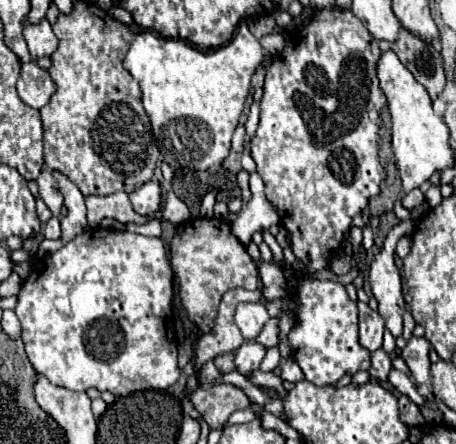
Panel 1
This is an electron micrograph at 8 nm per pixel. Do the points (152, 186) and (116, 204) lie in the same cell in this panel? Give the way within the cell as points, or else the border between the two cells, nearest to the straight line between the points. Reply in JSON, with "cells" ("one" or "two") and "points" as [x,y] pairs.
{"cells":"two","points":[[127,193],[127,197],[129,197],[130,199],[132,208],[138,214],[152,215],[153,213],[156,213],[159,210]]}

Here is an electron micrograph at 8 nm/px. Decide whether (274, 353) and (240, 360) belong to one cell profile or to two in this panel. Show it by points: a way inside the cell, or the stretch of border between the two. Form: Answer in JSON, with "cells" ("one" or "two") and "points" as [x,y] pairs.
{"cells":"two","points":[[260,369],[260,364],[262,363],[264,356],[266,355],[267,349]]}

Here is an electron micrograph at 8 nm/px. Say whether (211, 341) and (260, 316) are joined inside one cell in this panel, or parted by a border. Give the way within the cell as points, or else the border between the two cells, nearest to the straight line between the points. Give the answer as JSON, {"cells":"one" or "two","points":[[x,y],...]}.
{"cells":"two","points":[[247,341],[243,337],[242,332],[240,332],[240,328],[236,326],[235,314],[237,305],[240,305],[241,303],[247,301],[261,301]]}

